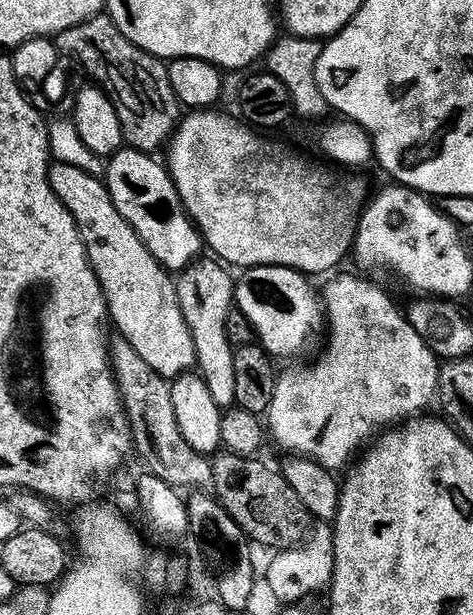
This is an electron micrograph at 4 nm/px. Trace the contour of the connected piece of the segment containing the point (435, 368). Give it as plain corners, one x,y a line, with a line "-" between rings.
358,273
338,274
331,276
336,278
326,279
328,282
323,290
321,286
327,347
308,366
291,366
284,374
282,371
278,375
273,400
269,400
265,415
265,430
270,441
272,438
281,449
287,450
283,452
312,458
332,472
342,471
376,437
377,432
422,415
426,411
423,409
436,401
441,365
431,343
420,336
413,324
409,324
406,313
395,307
394,300
367,279
370,277

